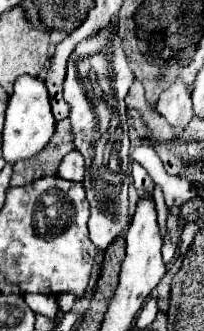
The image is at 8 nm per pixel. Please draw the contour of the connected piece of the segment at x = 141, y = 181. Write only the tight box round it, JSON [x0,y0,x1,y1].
[131,161,151,193]

